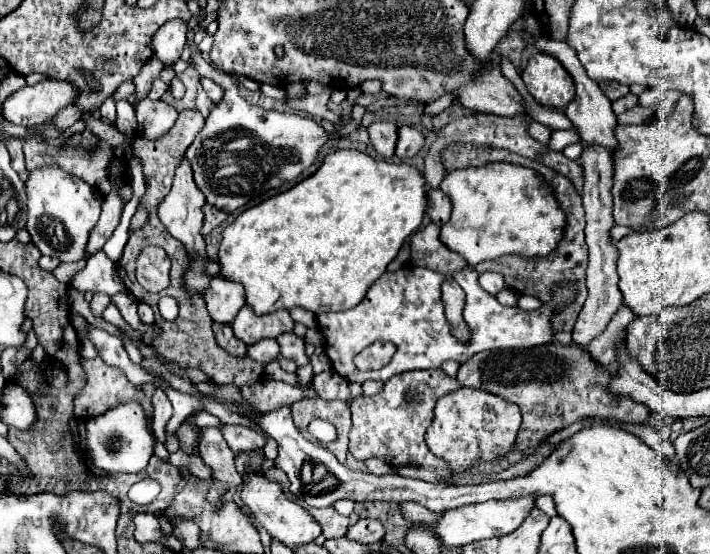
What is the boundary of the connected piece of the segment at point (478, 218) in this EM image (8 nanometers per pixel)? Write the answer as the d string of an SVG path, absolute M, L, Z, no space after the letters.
M511 163L457 169L441 181L441 189L453 201L451 219L441 227L441 243L461 255L471 267L507 253L545 257L563 237L563 211L533 169Z

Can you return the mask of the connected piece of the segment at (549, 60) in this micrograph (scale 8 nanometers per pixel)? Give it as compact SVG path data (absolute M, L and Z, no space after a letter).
M535 53L521 71L527 91L543 107L563 109L575 97L575 85L563 65L545 53Z

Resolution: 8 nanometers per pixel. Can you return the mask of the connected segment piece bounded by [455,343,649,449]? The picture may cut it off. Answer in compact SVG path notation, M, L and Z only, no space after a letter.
M549 343L519 351L481 351L459 367L455 379L461 387L483 389L519 405L523 411L523 423L517 435L517 449L535 447L551 433L591 415L613 417L625 423L641 423L649 417L647 407L625 397L607 395L605 389L611 375L577 345L563 347L559 343Z

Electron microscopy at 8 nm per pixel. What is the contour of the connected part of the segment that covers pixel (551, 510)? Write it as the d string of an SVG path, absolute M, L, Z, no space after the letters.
M543 495L543 497L535 499L535 507L541 509L541 511L543 511L545 515L549 515L549 517L555 517L555 515L557 515L557 511L555 511L555 503L553 503L553 499L551 499L549 495Z

